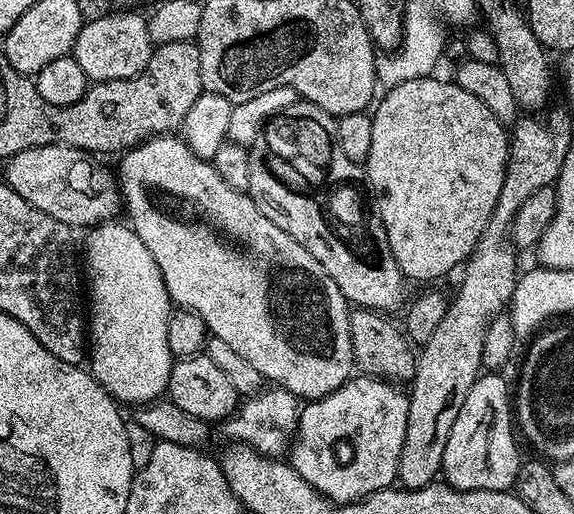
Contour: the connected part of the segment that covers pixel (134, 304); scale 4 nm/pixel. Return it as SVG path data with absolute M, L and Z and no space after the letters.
M112 220L90 227L86 234L87 266L85 262L85 282L89 287L89 362L91 358L89 372L107 389L107 393L115 399L116 403L135 402L134 404L146 404L162 399L167 392L167 385L169 384L169 376L171 375L171 367L173 365L173 359L169 352L169 320L173 313L173 303L169 292L165 288L165 280L161 276L161 268L157 264L157 260L153 260L153 252L149 252L149 248L145 248L145 244L141 244L141 236L137 236L130 225L123 223L122 226L119 220Z

